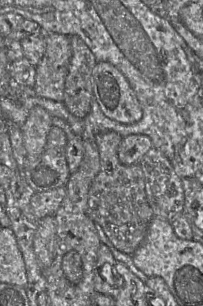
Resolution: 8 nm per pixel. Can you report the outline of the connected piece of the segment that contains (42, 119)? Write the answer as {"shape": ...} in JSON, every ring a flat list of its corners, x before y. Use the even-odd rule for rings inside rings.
{"shape":[[36,106,30,110,27,119,21,126,26,156,40,156,46,146,47,135,52,127,52,116,42,107]]}

